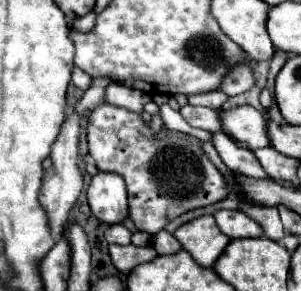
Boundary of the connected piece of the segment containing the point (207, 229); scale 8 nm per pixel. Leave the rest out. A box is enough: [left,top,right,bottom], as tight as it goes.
[174,214,228,268]

